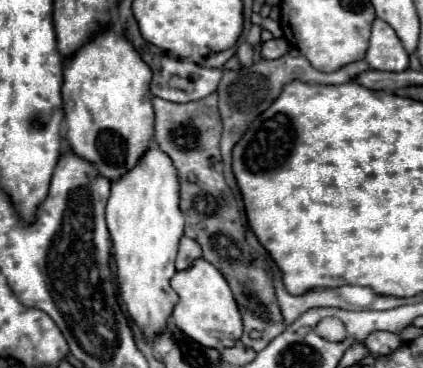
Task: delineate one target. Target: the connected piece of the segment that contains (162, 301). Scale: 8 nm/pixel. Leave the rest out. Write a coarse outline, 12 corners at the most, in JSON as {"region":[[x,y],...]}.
{"region":[[152,141],[112,183],[120,299],[164,331],[184,233],[174,163]]}

